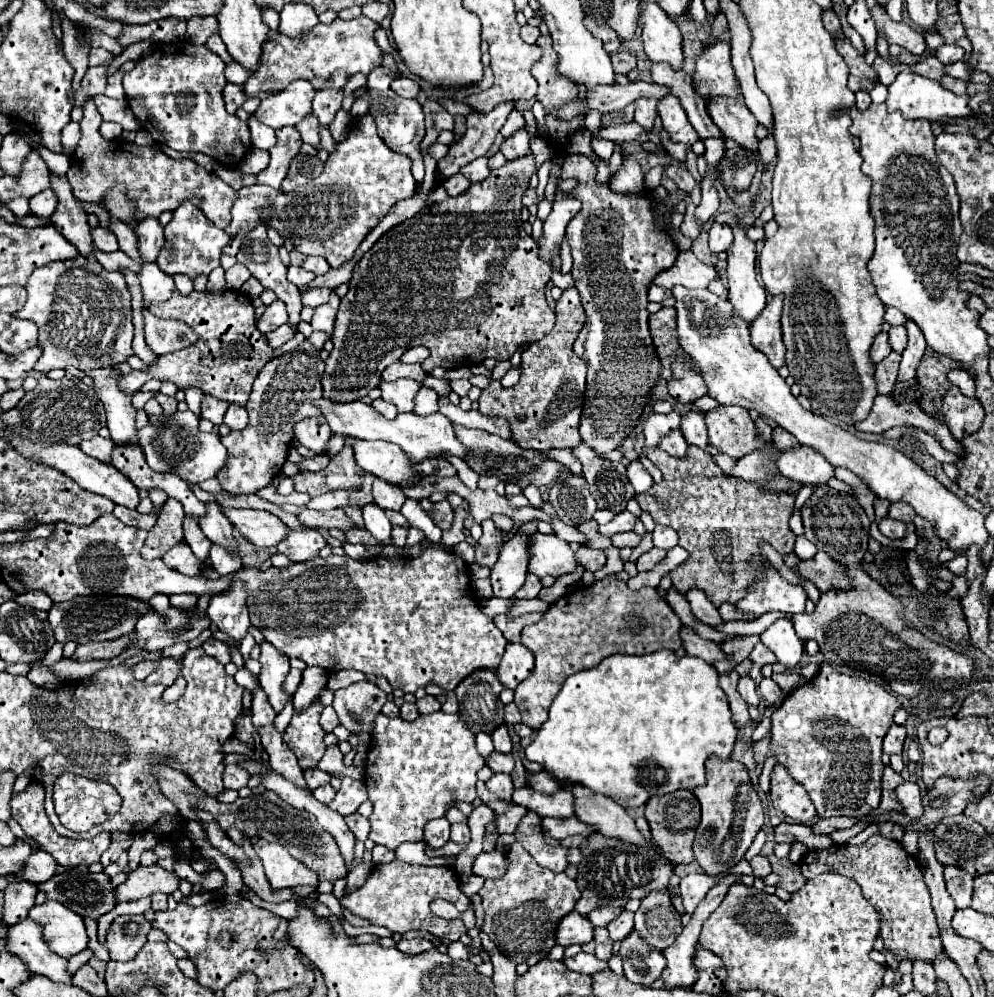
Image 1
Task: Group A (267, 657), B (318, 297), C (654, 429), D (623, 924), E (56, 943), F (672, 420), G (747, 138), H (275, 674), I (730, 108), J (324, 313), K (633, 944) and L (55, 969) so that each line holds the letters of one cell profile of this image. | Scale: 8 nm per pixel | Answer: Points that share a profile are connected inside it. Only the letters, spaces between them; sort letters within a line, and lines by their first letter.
A H
B
C F
D
E
G I
J
K
L

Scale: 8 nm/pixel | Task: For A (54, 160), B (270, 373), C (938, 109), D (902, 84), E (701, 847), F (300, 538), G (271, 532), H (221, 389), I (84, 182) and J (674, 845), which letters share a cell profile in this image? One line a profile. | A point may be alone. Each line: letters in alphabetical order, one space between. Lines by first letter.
A
B
C D
E
F
G
H
I
J

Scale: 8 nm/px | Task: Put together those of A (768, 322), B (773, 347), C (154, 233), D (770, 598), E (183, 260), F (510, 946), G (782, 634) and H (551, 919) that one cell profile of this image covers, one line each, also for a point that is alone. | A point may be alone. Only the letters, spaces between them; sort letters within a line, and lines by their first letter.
A B
C
D
E
F H
G

